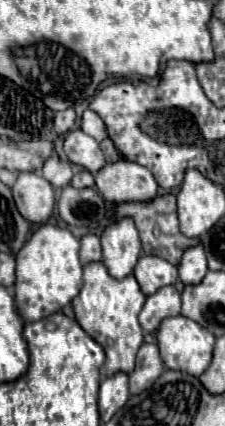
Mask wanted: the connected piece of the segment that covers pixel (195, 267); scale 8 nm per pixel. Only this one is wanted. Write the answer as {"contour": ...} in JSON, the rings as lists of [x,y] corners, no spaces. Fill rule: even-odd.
{"contour":[[[203,244],[187,248],[179,262],[179,278],[183,284],[199,284],[207,272],[207,260]]]}

